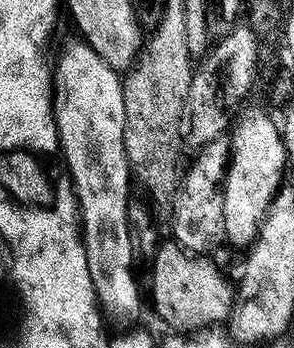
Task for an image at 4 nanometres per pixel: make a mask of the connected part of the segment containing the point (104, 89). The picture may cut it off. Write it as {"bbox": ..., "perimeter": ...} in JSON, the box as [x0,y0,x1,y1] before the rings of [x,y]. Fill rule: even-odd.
{"bbox":[53,39,143,321],"perimeter":[[[74,39],[59,53],[59,62],[53,65],[53,104],[55,107],[55,126],[59,132],[59,147],[61,150],[62,160],[67,160],[65,164],[66,172],[69,174],[69,180],[75,187],[75,200],[79,202],[79,214],[81,216],[81,228],[83,231],[83,246],[87,251],[87,273],[90,274],[95,284],[95,295],[98,304],[102,310],[115,317],[120,317],[123,321],[131,321],[139,313],[143,301],[139,298],[139,281],[135,278],[135,264],[137,258],[135,248],[129,239],[129,219],[127,218],[127,203],[132,196],[133,190],[133,174],[131,166],[127,163],[125,155],[125,99],[123,98],[123,82],[120,74],[113,67],[109,67],[109,63],[105,63],[105,59],[101,59],[101,55],[97,55],[97,51],[93,51],[93,47],[89,47],[86,41],[82,39]]]}

